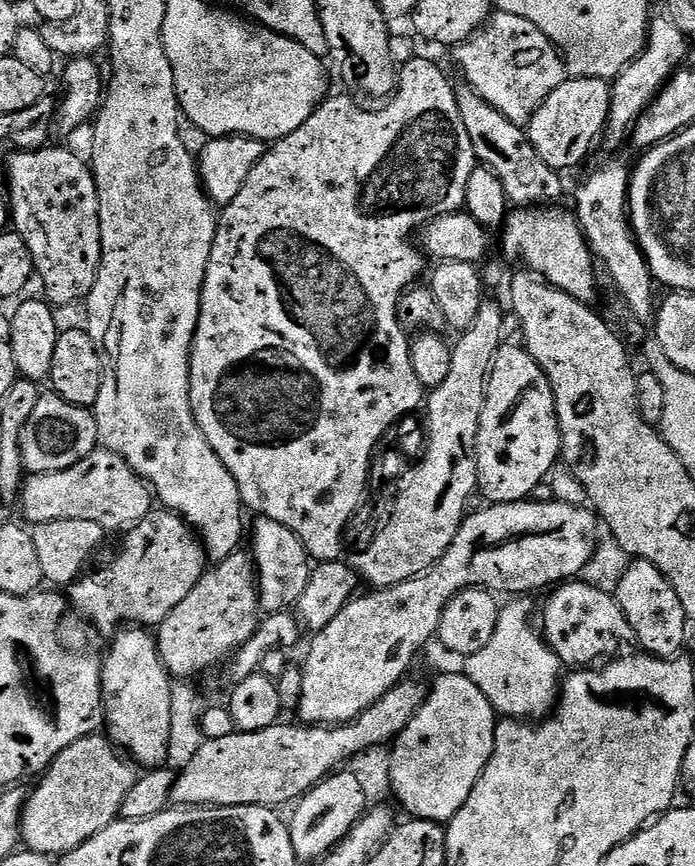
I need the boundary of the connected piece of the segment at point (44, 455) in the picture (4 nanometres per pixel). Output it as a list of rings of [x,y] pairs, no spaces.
[[[51,390],[45,391],[38,398],[38,406],[34,406],[34,414],[30,414],[30,422],[26,422],[20,436],[25,469],[36,474],[66,470],[82,462],[82,458],[97,451],[97,448],[98,426],[95,411],[92,408],[74,406]]]

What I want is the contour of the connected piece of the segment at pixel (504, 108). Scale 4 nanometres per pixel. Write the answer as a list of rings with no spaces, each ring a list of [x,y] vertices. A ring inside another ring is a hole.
[[[497,11],[495,16],[500,19],[496,44],[488,46],[484,52],[466,52],[468,69],[462,76],[483,100],[494,101],[499,112],[510,118],[510,122],[527,126],[544,99],[562,86],[566,65],[556,45],[534,26],[534,22],[509,12]],[[524,87],[528,87],[528,96],[516,96]]]

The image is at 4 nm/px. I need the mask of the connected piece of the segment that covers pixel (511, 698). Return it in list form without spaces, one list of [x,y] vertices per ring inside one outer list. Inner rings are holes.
[[[516,598],[513,604],[504,604],[500,609],[498,626],[494,630],[494,638],[478,650],[478,654],[467,657],[466,675],[486,694],[486,698],[492,703],[493,708],[503,710],[513,704],[516,708],[536,708],[540,700],[544,704],[551,705],[554,700],[554,693],[558,688],[558,677],[561,675],[560,668],[562,661],[559,656],[548,646],[543,635],[539,631],[532,629],[532,608],[528,604],[523,604],[523,599]]]

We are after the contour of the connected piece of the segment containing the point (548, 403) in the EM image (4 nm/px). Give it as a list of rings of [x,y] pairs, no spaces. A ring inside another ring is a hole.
[[[501,347],[492,363],[480,419],[480,439],[476,442],[478,492],[485,496],[485,501],[493,504],[513,504],[529,499],[535,493],[532,491],[551,477],[562,456],[552,383],[527,347],[519,347]]]

